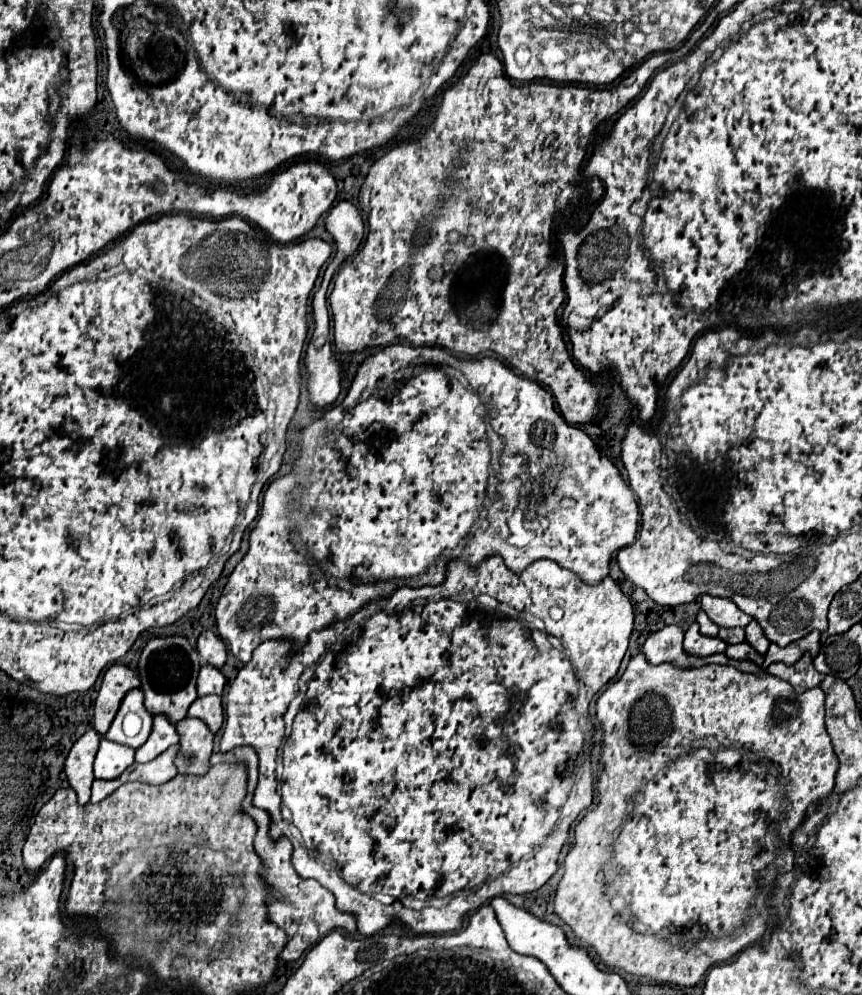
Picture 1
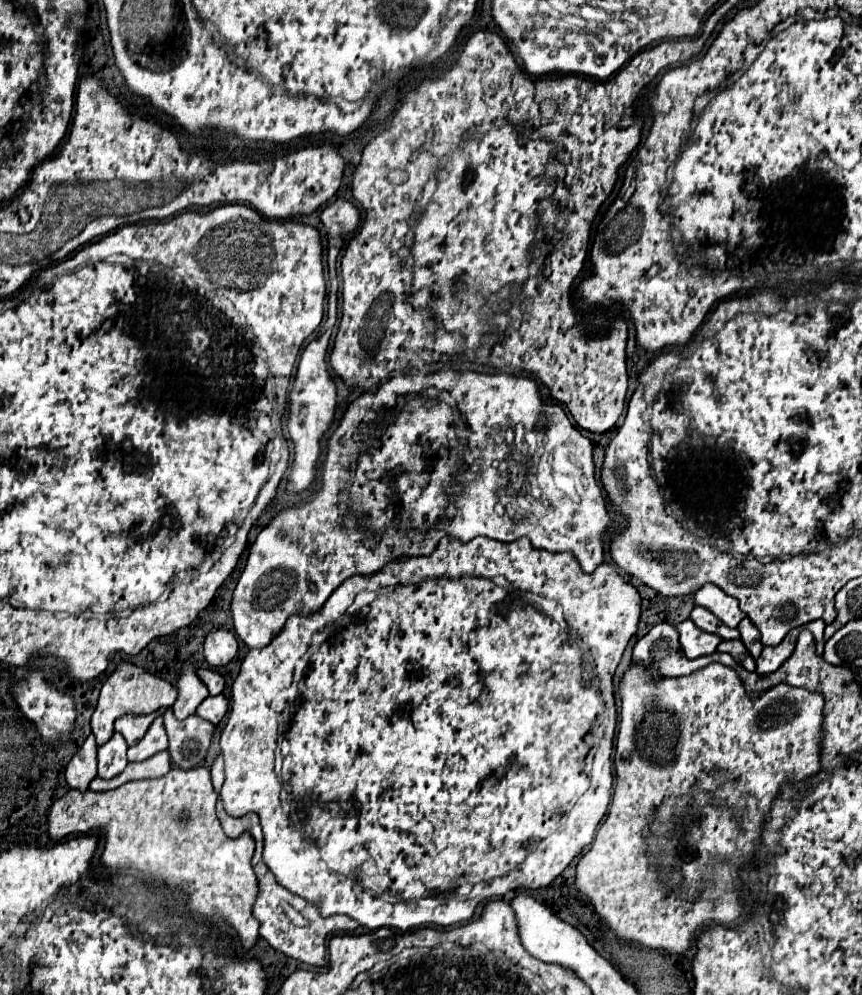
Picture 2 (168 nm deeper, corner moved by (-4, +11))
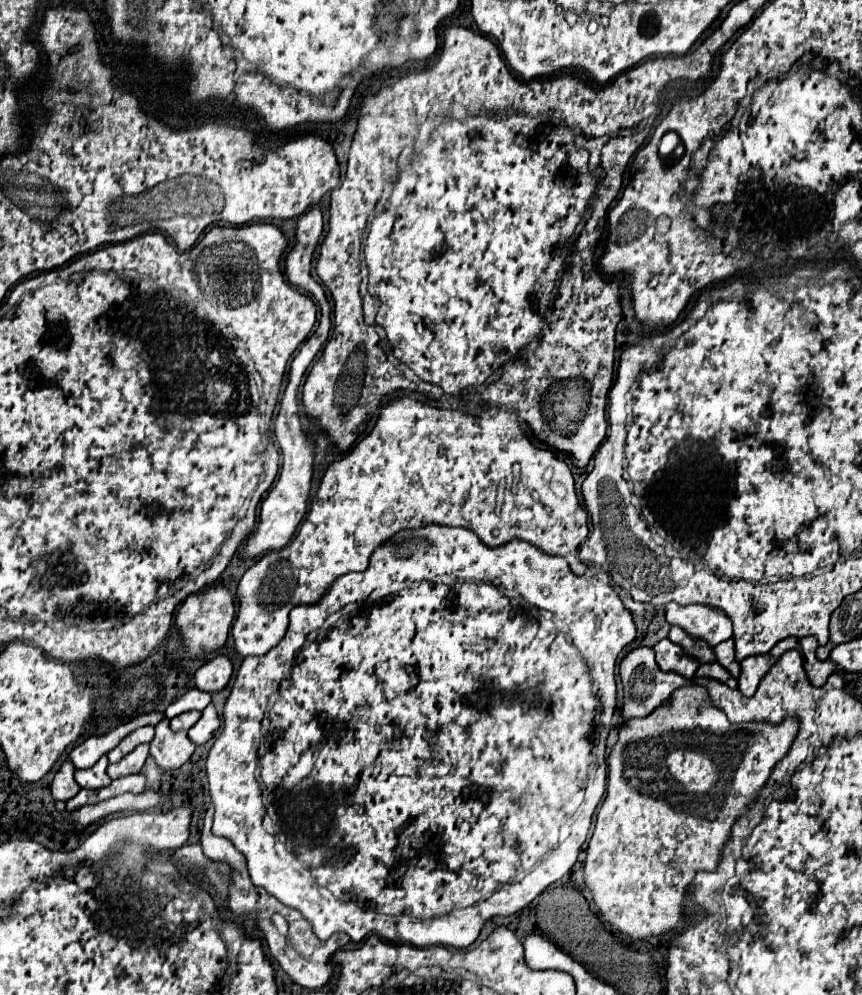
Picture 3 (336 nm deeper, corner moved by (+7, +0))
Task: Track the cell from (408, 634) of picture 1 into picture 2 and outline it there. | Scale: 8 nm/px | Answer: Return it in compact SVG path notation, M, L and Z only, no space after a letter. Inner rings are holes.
M443 537L443 539L441 539L441 541L439 541L439 543L437 543L437 547L435 547L435 551L433 551L433 553L431 553L431 555L421 555L421 557L401 557L401 559L395 559L395 561L391 561L391 563L387 563L387 565L385 565L385 567L383 567L383 569L381 569L381 571L377 571L377 573L375 573L375 575L365 575L365 577L363 577L363 575L353 575L353 577L349 577L349 579L345 579L345 583L343 583L343 585L339 585L339 589L335 589L335 591L333 591L333 593L331 593L331 597L329 597L329 599L327 599L327 603L325 603L325 605L323 605L323 607L321 607L321 609L319 609L319 611L317 611L317 613L311 613L311 615L307 615L307 617L303 617L303 615L293 615L293 617L289 617L289 619L287 619L287 623L285 623L285 629L283 629L283 631L281 631L281 633L279 633L279 635L277 635L277 637L275 637L275 639L273 639L273 641L271 641L271 643L269 643L269 645L267 645L267 647L263 647L263 649L251 649L251 651L249 651L249 653L247 653L247 657L245 657L245 659L243 659L243 661L245 661L245 663L241 663L241 671L239 671L239 675L237 675L237 679L235 679L235 681L233 681L233 697L231 697L231 715L229 715L229 719L227 719L227 725L225 725L225 729L223 729L223 733L221 733L221 755L223 755L223 759L224 759L224 773L225 773L225 782L224 782L224 784L223 784L223 786L222 786L222 789L221 789L221 792L220 792L220 795L219 795L219 796L220 796L220 798L221 798L221 801L223 801L223 807L225 807L225 811L227 811L227 813L229 813L229 815L231 815L231 817L239 817L239 815L247 815L247 813L257 813L257 815L259 815L259 821L261 821L261 829L263 829L263 835L265 835L265 849L263 849L263 861L265 861L265 865L267 865L267 867L269 867L269 871L271 871L271 873L273 873L273 875L275 875L275 879L277 879L277 883L279 883L279 885L283 885L283 887L285 887L285 889L289 889L289 891L291 891L291 893L295 893L295 895L299 895L299 897L303 897L303 899L305 899L305 901L309 901L309 903L313 903L313 905L317 905L317 907L319 907L319 913L321 913L321 915L323 915L323 917L331 917L331 915L347 915L347 917L351 917L351 919L355 919L355 921L359 921L359 923L361 923L361 925L363 925L363 927L367 927L367 929L371 929L371 931L373 931L373 929L379 929L379 927L393 927L393 929L399 929L399 931L415 931L415 929L421 929L421 927L451 927L451 925L457 925L457 923L465 923L465 921L469 921L469 919L471 919L471 917L473 917L473 913L475 913L475 907L477 907L477 903L479 903L479 901L481 901L481 899L489 899L489 897L495 897L495 896L504 896L504 894L505 894L505 893L507 893L507 892L508 892L508 891L510 891L510 890L515 890L515 889L517 889L517 888L518 888L518 889L519 889L519 888L525 888L525 889L539 889L539 888L542 888L542 887L547 887L547 886L549 886L549 883L551 883L551 881L553 881L553 879L555 879L555 877L557 877L557 875L559 875L559 873L561 873L561 871L563 871L563 869L565 869L565 867L567 867L567 865L569 865L569 863L571 863L571 861L573 861L573 859L575 859L575 857L577 857L577 855L579 855L579 853L581 853L581 851L583 851L583 849L585 849L585 847L587 847L587 845L591 845L591 841L593 841L593 837L595 837L595 827L597 827L597 825L599 825L599 821L601 821L601 819L603 819L603 815L605 815L605 811L607 811L607 805L609 805L609 799L611 799L611 787L613 787L613 767L611 767L611 753L613 753L613 735L611 735L611 741L609 741L609 735L605 735L605 728L606 728L606 727L605 727L605 725L604 725L604 721L605 721L605 717L607 717L607 715L605 715L605 711L607 711L607 707L603 707L603 701L601 701L601 699L600 699L600 696L599 696L599 695L603 695L603 699L605 699L605 701L611 701L611 695L613 695L613 675L615 675L615 669L617 669L617 665L619 665L619 661L621 661L621 655L623 655L623 651L625 651L625 647L627 647L627 643L629 643L629 639L631 639L631 637L633 637L633 635L635 635L635 631L637 631L637 623L639 623L639 615L641 615L641 597L639 597L639 593L637 593L637 587L635 587L635 585L633 585L633 583L631 583L631 581L629 581L629 577L631 577L631 575L629 575L629 574L628 574L628 573L627 573L627 571L623 571L623 569L621 569L621 567L619 567L619 565L617 565L617 564L616 564L616 563L615 563L615 562L614 562L614 564L613 564L613 565L607 565L607 563L601 563L601 565L599 565L599 567L597 567L597 569L595 569L595 573L591 573L591 575L587 575L587 573L585 573L585 571L583 571L583 569L581 569L581 565L579 565L579 563L577 563L577 559L575 559L575 557L573 557L573 555L571 555L571 553L549 553L549 551L543 551L543 549L535 549L535 547L533 547L533 545L531 545L531 541L529 541L529 539L527 539L527 537L521 537L521 539L515 539L515 541L511 541L511 543L501 543L501 541L493 541L493 539L487 539L487 537L475 537L475 539L471 539L471 541L469 541L469 543L461 543L461 541L459 541L459 539L453 539L453 537ZM613 565L615 565L615 566L617 566L617 567L618 567L618 569L619 569L619 571L617 571L617 567L613 567ZM467 569L469 569L469 571L467 571ZM619 574L620 574L620 575L619 575ZM463 575L479 575L479 577L477 577L477 576L470 576L470 577L463 577ZM495 575L503 575L503 577L505 577L505 579L507 579L507 581L509 581L509 583L511 583L511 585L513 585L513 588L514 588L514 587L515 587L515 589L521 589L521 591L523 591L523 589L525 589L525 591L531 591L531 593L535 593L535 595L541 595L541 597L547 597L547 599L555 599L555 601L559 601L559 603L561 603L561 605L563 605L563 609L565 609L565 621L567 621L567 625L569 625L569 627L571 627L571 629L577 629L577 630L570 630L570 629L569 629L569 628L568 628L568 627L567 627L567 626L566 626L566 627L561 627L561 625L559 625L559 623L557 623L557 621L555 621L555 619L553 619L553 617L549 617L549 615L547 615L547 613L545 613L545 611L543 611L543 609L539 609L539 607L537 607L537 605L535 605L535 603L529 603L529 605L507 605L507 597L509 597L509 593L515 593L515 591L509 591L509 589L507 589L507 587L501 587L501 585L497 585L497 583L495 583L495 581L493 581L493 578L491 578L491 577L495 577ZM434 577L447 577L447 578L459 578L459 577L463 577L463 579L433 579L433 578L434 578ZM485 577L489 577L489 578L485 578ZM627 582L628 582L628 583L627 583ZM403 583L405 583L405 585L403 585ZM629 583L630 583L630 584L631 584L631 585L629 585ZM633 586L634 586L634 587L633 587ZM379 587L383 587L383 589L379 589ZM635 588L636 588L636 589L635 589ZM359 591L377 591L377 593L375 593L375 599L373 599L373 601L369 601L369 603L365 603L365 605L363 605L363 603L361 603L361 605L359 605L359 607L357 607L357 609L355 609L355 611L353 611L353 607L355 607L355 605L351 605L351 603L353 603L353 599L355 599L355 595L357 595L357 593L359 593ZM349 605L351 605L351 607L349 607ZM347 607L349 607L349 609L347 609ZM345 609L347 609L347 611L345 611ZM343 613L345 613L345 615L343 615ZM339 617L341 617L341 619L339 619ZM335 619L339 619L339 621L335 621ZM333 621L335 621L335 623L333 623ZM329 623L333 623L333 625L331 625L331 627L325 627L325 625L329 625ZM629 625L631 625L631 627L629 627ZM323 627L325 627L325 629L323 629ZM321 629L323 629L323 631L321 631ZM317 631L319 631L319 633L321 633L321 645L319 645L319 649L317 649L317 651L313 651L313 653L311 653L311 657L309 657L309 663L307 663L307 669L305 669L305 673L303 673L303 678L302 678L302 679L301 679L301 681L299 681L299 682L297 682L297 681L293 681L293 673L294 673L294 668L295 668L295 666L296 666L296 663L297 663L297 659L299 659L299 657L301 657L301 655L303 655L303 653L305 653L305 651L307 651L307 647L309 647L309 643L311 643L311 637L313 637L313 633L317 633ZM577 631L579 631L579 637L581 637L581 639L583 639L583 640L581 640L581 639L580 639L580 638L578 638L578 635L577 635ZM583 641L585 641L585 643L584 643L584 642L583 642ZM586 643L587 643L587 644L586 644ZM590 647L591 647L591 651L590 651ZM592 655L593 655L593 657L592 657ZM594 659L595 659L595 661L594 661ZM595 665L597 665L597 689L599 689L599 694L598 694L598 692L597 692L597 690L596 690L596 689L595 689L595 688L594 688L594 687L593 687L593 686L591 686L591 681L592 681L592 680L593 680L593 679L595 679L595 678L596 678L596 677L593 677L593 678L591 678L591 671L595 671ZM271 675L283 675L283 679L271 679ZM471 675L475 675L475 703L471 703ZM409 681L411 681L411 683L409 683ZM413 681L415 681L415 683L413 683ZM419 681L421 681L421 683L419 683ZM423 681L425 681L425 683L423 683ZM294 686L296 686L296 687L294 687ZM296 690L297 690L297 691L296 691ZM461 693L463 693L463 697L461 697ZM457 695L459 695L459 697L457 697ZM309 697L311 697L311 699L309 699ZM279 713L280 713L280 714L279 714ZM277 715L279 715L279 717L278 717L278 720L279 720L279 723L277 723ZM451 715L453 715L453 719L451 719ZM471 723L475 723L475 725L471 725ZM277 731L279 731L279 737L278 737L278 740L277 740ZM282 734L283 734L283 735L282 735ZM603 735L605 735L605 737L603 737ZM602 737L603 737L603 743L601 743L601 738L602 738ZM280 739L281 739L281 740L282 740L282 741L281 741L281 742L280 742L280 745L279 745L279 740L280 740ZM607 741L609 741L609 743L607 743ZM275 743L277 743L277 746L276 746L276 748L278 748L278 746L279 746L279 747L280 747L280 748L279 748L279 749L280 749L280 750L281 750L281 754L282 754L282 755L283 755L283 761L282 761L282 767L281 767L281 772L280 772L280 773L279 773L279 774L277 774L277 775L275 775L275 773L276 773L276 772L275 772L275 771L273 771L273 751L275 751ZM600 743L601 743L601 745L599 745L599 744L600 744ZM598 747L599 747L599 751L597 751L597 755L595 755L595 754L596 754L596 750L597 750L597 748L598 748ZM609 747L611 747L611 749L609 749ZM594 759L595 759L595 763L593 763L593 762L594 762ZM373 763L375 763L375 771L373 771ZM592 767L593 767L593 771L591 771L591 770L592 770ZM367 775L369 775L369 777L367 777ZM483 775L499 775L499 779L495 779L495 783L493 783L493 781L491 781L491 779L487 779L487 781L489 781L489 783L487 783L487 781L485 781L485 785L483 785ZM590 775L591 775L591 781L590 781ZM277 777L278 777L278 779L277 779ZM361 781L367 781L367 783L361 783ZM279 782L280 782L280 784L281 784L281 785L279 785ZM590 784L591 784L591 787L590 787ZM281 787L282 787L282 790L281 790ZM361 787L363 787L363 789L361 789ZM481 787L483 787L483 791L479 791L479 789L481 789ZM588 789L589 789L589 791L587 791L587 790L588 790ZM237 791L239 791L239 793L237 793ZM279 791L281 791L281 792L280 792L280 801L279 801ZM586 792L587 792L587 795L583 795L583 794L584 794L584 793L586 793ZM475 793L479 793L479 795L475 795ZM471 795L473 795L473 797L471 797ZM582 795L583 795L583 797L581 797L581 796L582 796ZM579 797L581 797L581 799L579 799ZM577 799L579 799L579 803L577 803ZM575 803L577 803L577 805L575 805ZM290 805L291 805L291 808L290 808ZM573 805L575 805L575 808L574 808L574 807L573 807ZM281 807L282 807L282 809L281 809ZM571 807L573 807L573 809L572 809L572 810L573 810L573 811L571 811ZM451 811L453 811L453 813L451 813ZM569 811L571 811L571 819L567 819L567 813L569 813ZM283 813L285 813L285 814L286 814L286 815L283 815ZM291 813L293 813L293 819L295 819L295 821L297 821L297 825L299 825L299 833L301 833L301 839L299 839L299 833L298 833L298 832L297 832L297 831L296 831L296 832L295 832L295 831L291 831L291 829L292 829L292 825L293 825L293 822L292 822L292 819L291 819L291 818L292 818L292 816L291 816ZM419 815L423 815L423 817L419 817ZM447 815L451 815L451 817L449 817L449 819L447 819ZM287 817L288 817L288 818L289 818L289 819L290 819L290 827L287 827ZM443 819L447 819L447 821L445 821L445 823L443 823ZM565 819L567 819L567 825L563 825L563 823L565 823ZM561 825L563 825L563 827L561 827ZM559 827L561 827L561 831L557 831L557 829L559 829ZM553 831L555 831L555 835L551 835L551 833L553 833ZM550 837L551 837L551 845L547 845L547 844L545 844L545 843L548 843L548 842L549 842L549 839L550 839ZM279 839L281 839L281 841L279 841ZM303 841L307 841L307 843L303 843ZM311 845L313 845L313 847L311 847ZM315 849L317 849L317 851L319 851L319 853L317 853L317 851L315 851ZM533 851L537 851L537 853L533 853ZM529 853L531 853L531 855L529 855ZM527 855L529 855L529 857L527 857ZM525 857L527 857L527 859L525 859ZM321 859L323 859L323 861L325 861L325 863L327 863L327 865L325 865L325 863L323 863L323 861L321 861ZM522 863L523 863L523 867L521 867L521 865L522 865ZM329 867L331 867L331 871L329 871ZM517 870L519 870L519 871L517 871ZM333 871L335 871L335 873L333 873ZM337 873L339 873L339 875L337 875ZM517 873L519 873L519 877L517 877ZM553 873L555 873L555 875L553 875ZM343 875L345 875L345 877L349 877L349 879L343 879ZM518 881L519 881L519 883L518 883ZM521 883L523 883L523 885L521 885ZM475 885L477 885L477 887L475 887ZM473 887L475 887L475 889L473 889ZM471 889L473 889L473 891L471 891ZM469 891L471 891L471 893L469 893ZM467 893L469 893L469 895L467 895Z

